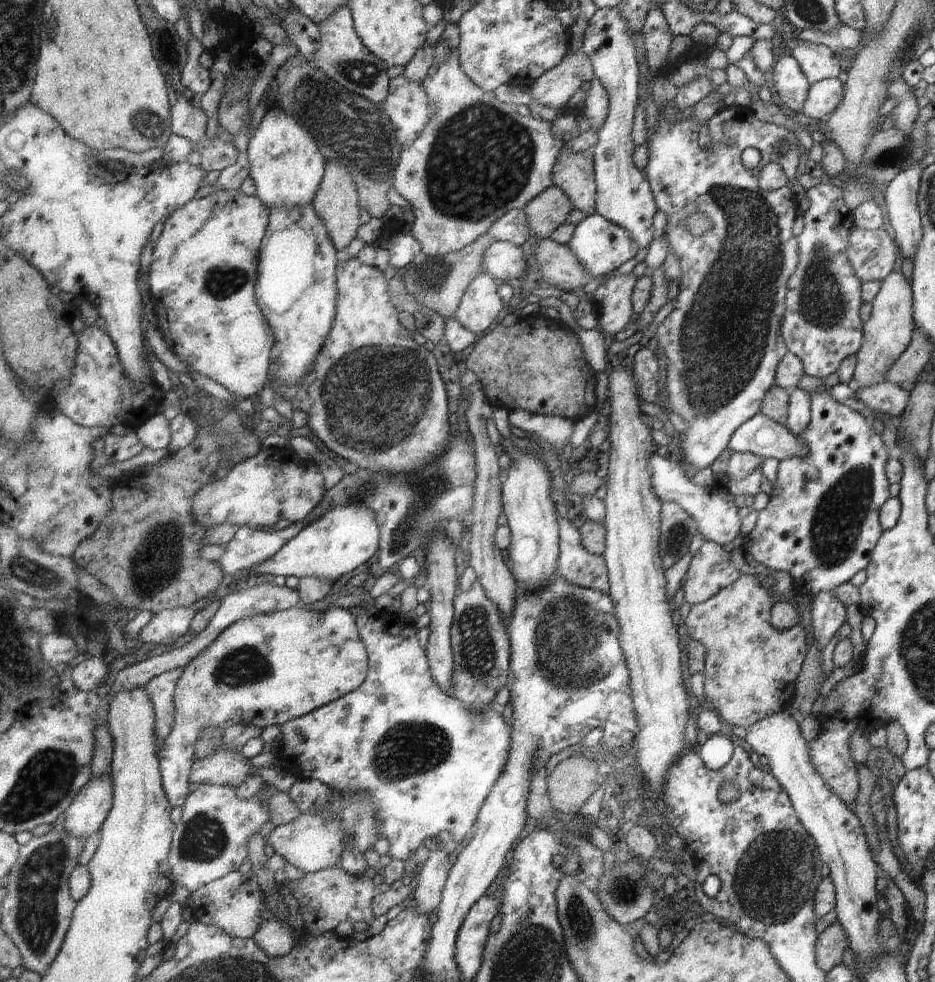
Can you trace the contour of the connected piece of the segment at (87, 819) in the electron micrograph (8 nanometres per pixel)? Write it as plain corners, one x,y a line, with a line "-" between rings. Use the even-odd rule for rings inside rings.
111,774
92,777
65,812
68,829
87,840
92,834
99,833
112,813
115,792

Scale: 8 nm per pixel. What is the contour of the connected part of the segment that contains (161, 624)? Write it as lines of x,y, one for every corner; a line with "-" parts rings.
203,599
188,607
175,607
153,615
149,624
140,632
143,642
152,644
170,644
178,636
190,633
191,622
197,612
207,606
207,599

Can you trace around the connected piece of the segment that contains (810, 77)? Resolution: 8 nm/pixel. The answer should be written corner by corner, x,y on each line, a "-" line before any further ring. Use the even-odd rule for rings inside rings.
805,42
792,43
789,56
793,57
809,84
842,76
837,58
826,46

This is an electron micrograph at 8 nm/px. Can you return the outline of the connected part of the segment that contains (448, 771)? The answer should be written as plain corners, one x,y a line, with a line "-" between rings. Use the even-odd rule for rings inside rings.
373,610
356,617
356,621
370,660
367,680
357,690
282,725
280,730
283,743
278,753
278,768
288,771
299,779
306,778
307,780
324,782
341,795
351,795
355,792
357,795
364,794
369,797
372,805
380,811
380,820
385,823
380,828
380,836
388,838
390,841
389,854
395,859
407,860
411,854
417,852
417,848
427,838
449,836
455,842
465,844
475,832
481,809
484,808
493,787
504,773
505,765
508,762
509,747
512,742
511,723
505,724
498,707
493,708
491,706
485,713
477,713
469,705
440,688
439,683
433,678
427,650
419,644
418,630
413,627
413,623
405,624
401,620
390,622
388,615
378,614

